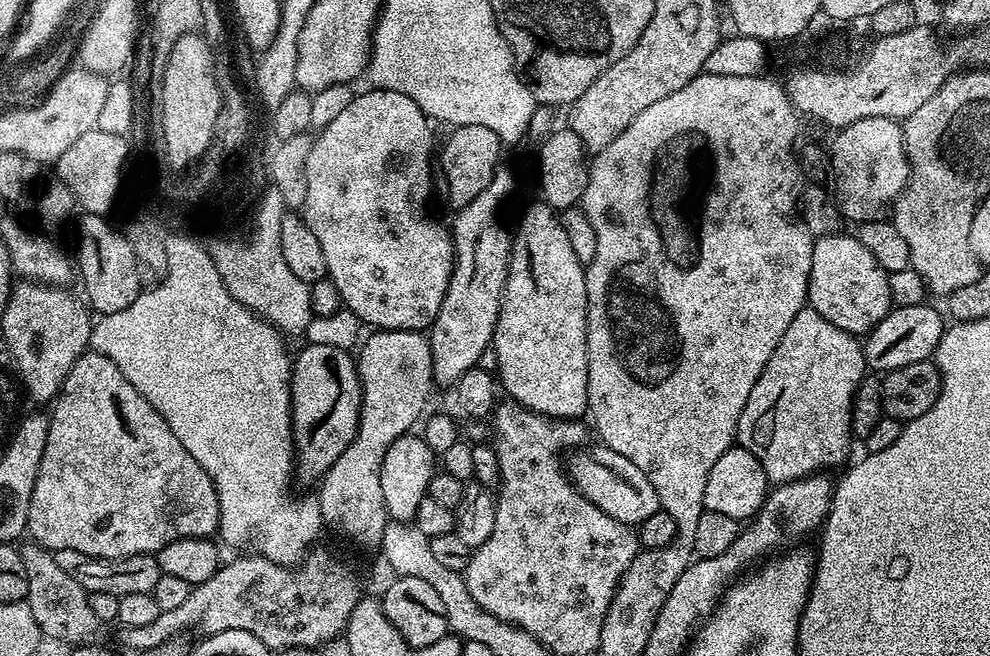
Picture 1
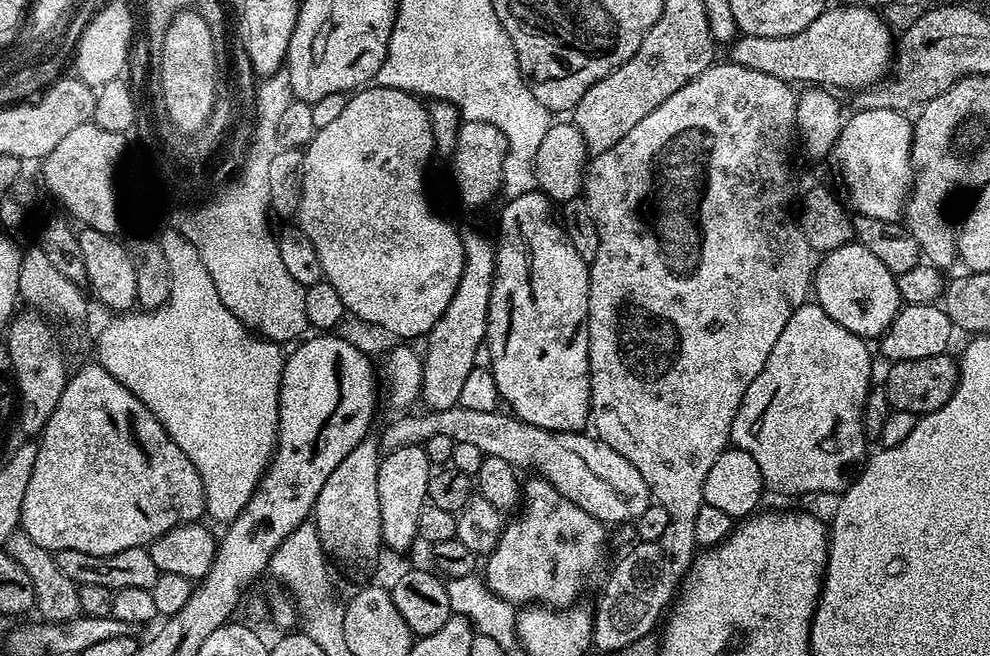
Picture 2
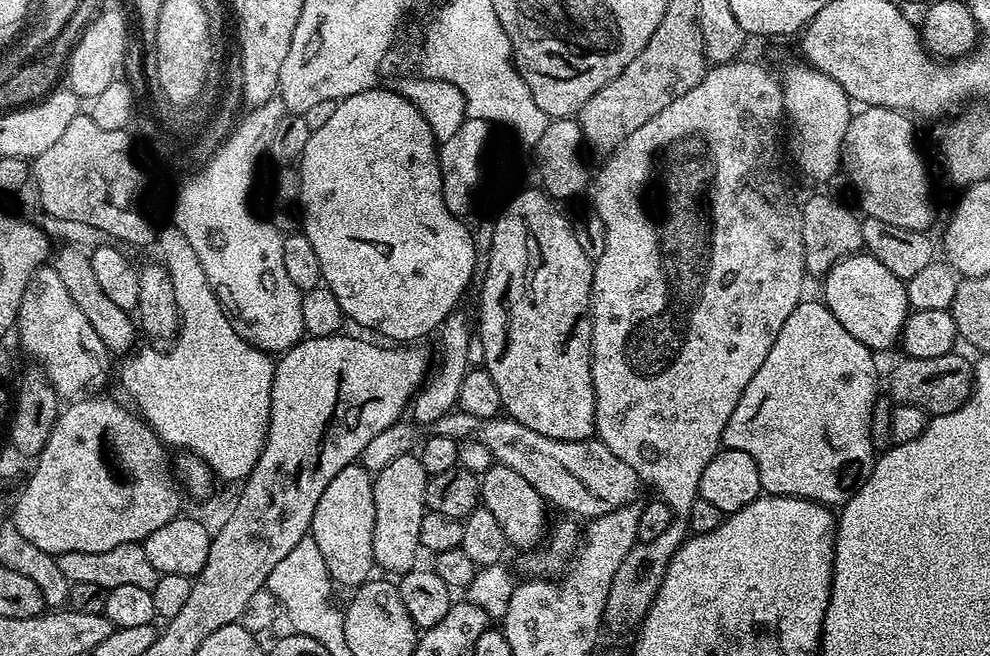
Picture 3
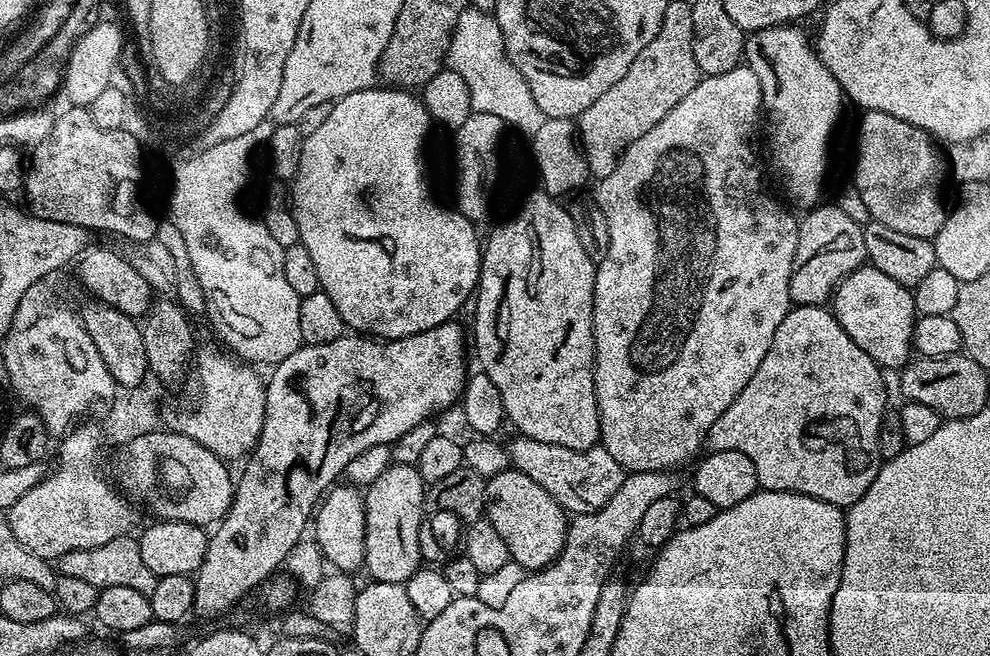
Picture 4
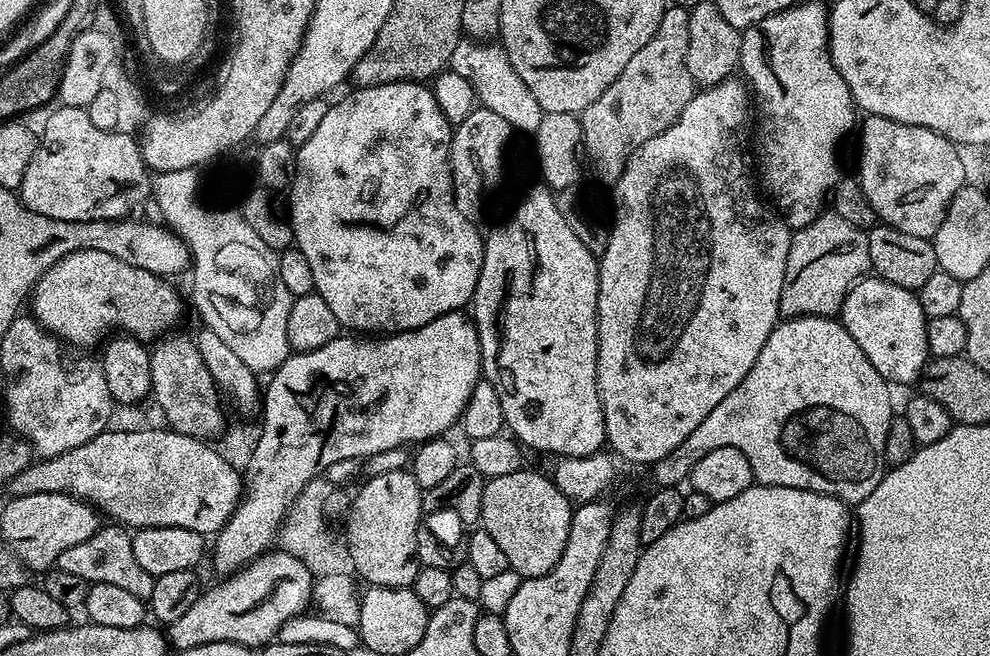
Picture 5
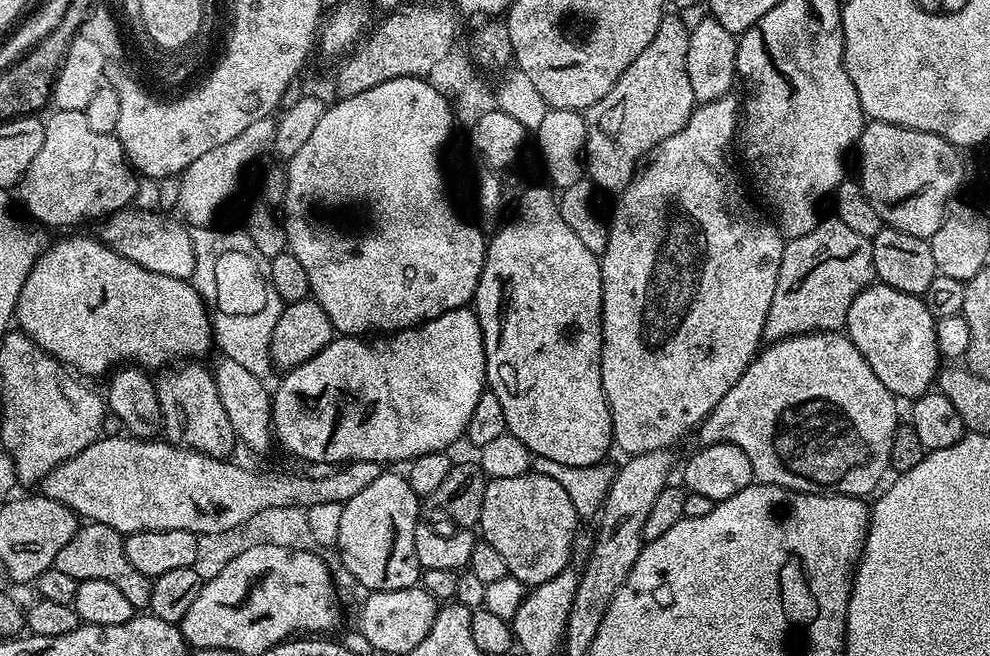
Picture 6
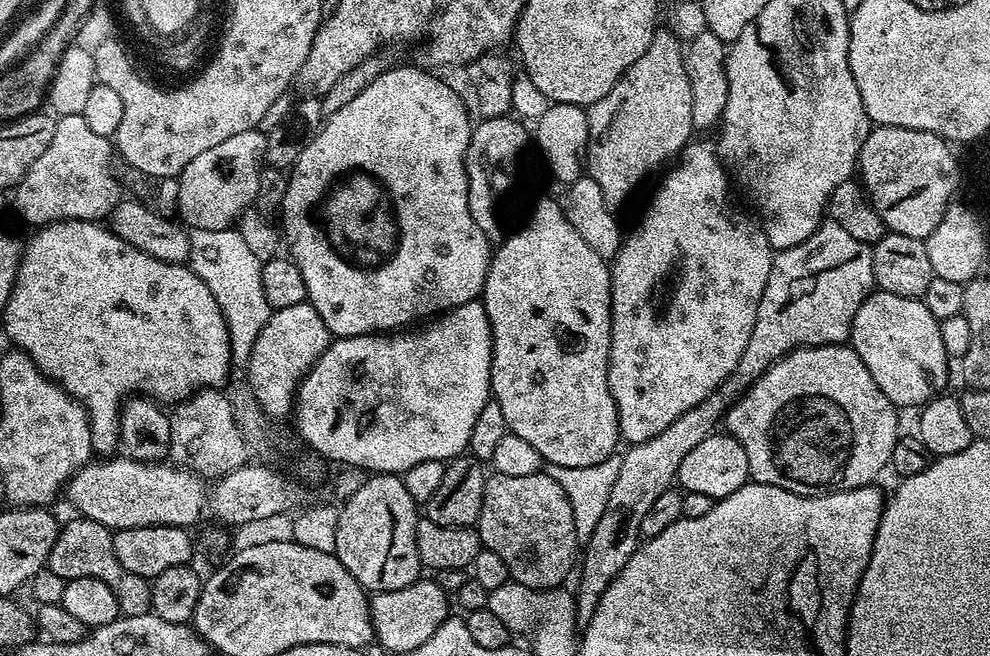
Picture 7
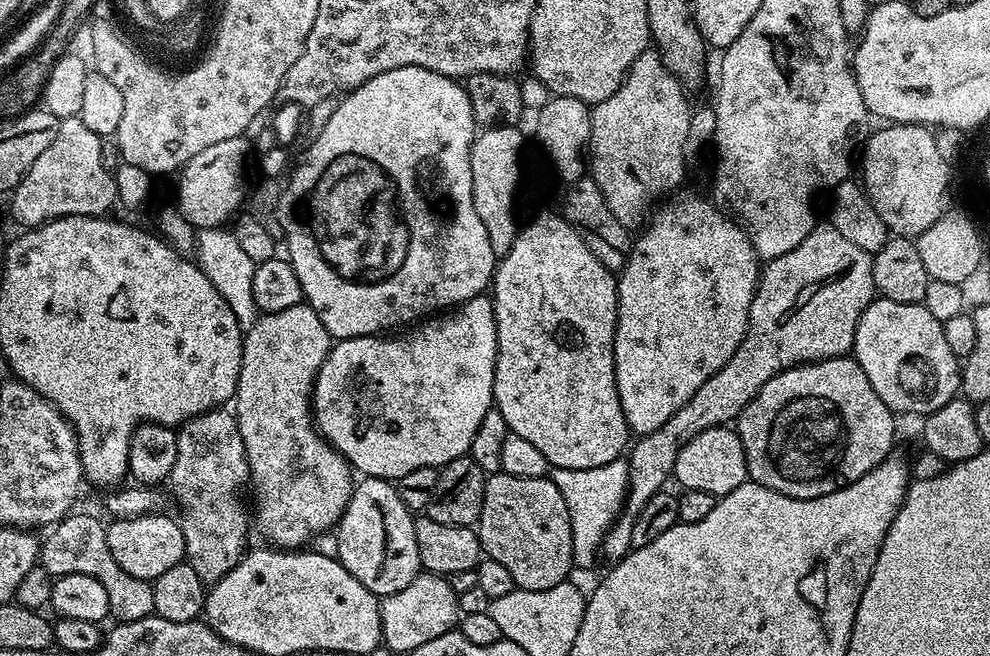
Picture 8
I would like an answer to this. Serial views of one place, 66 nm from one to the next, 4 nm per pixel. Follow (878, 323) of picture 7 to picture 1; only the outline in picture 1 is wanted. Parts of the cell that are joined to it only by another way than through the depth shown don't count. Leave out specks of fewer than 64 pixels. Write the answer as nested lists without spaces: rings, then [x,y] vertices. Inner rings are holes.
[[[844,235],[821,236],[813,243],[808,304],[826,322],[853,334],[867,334],[894,307],[888,273],[855,235]]]

